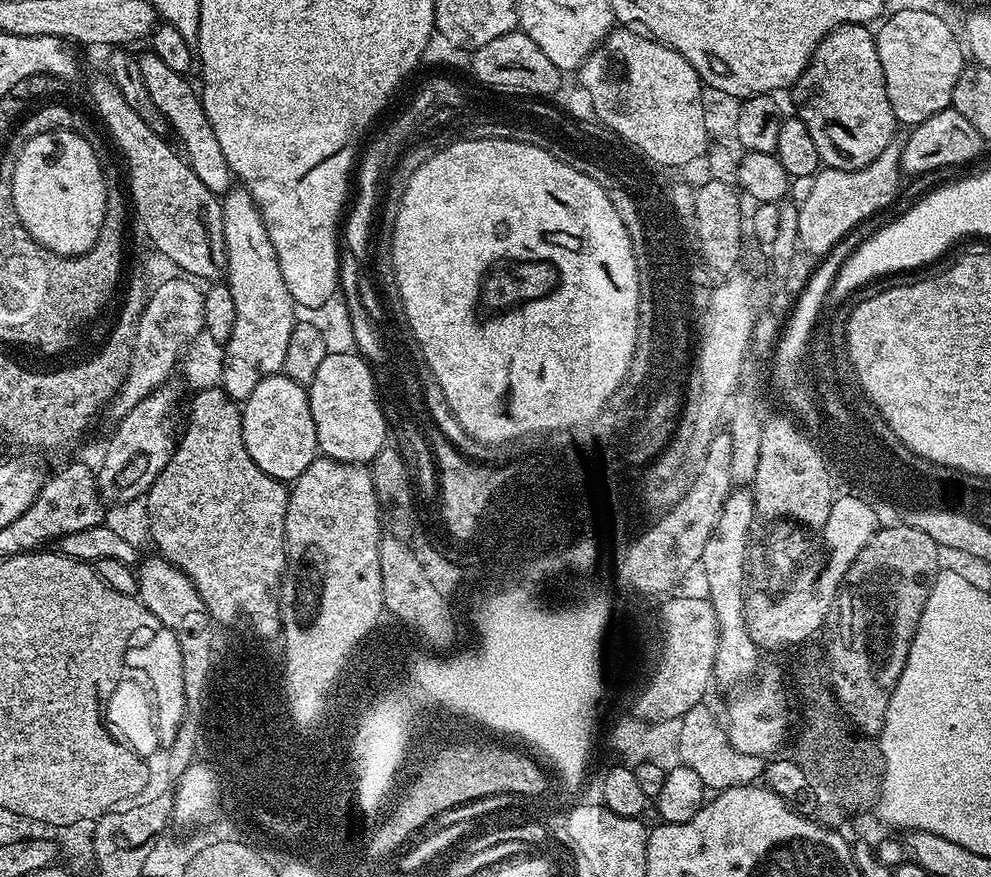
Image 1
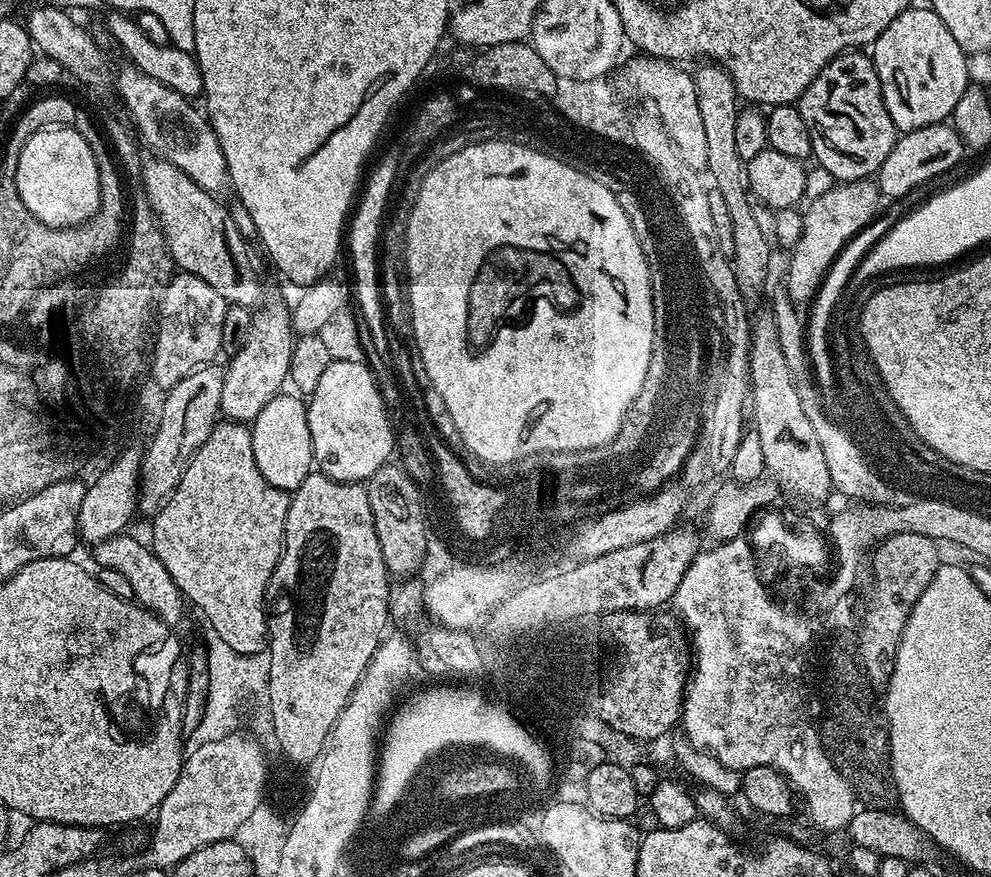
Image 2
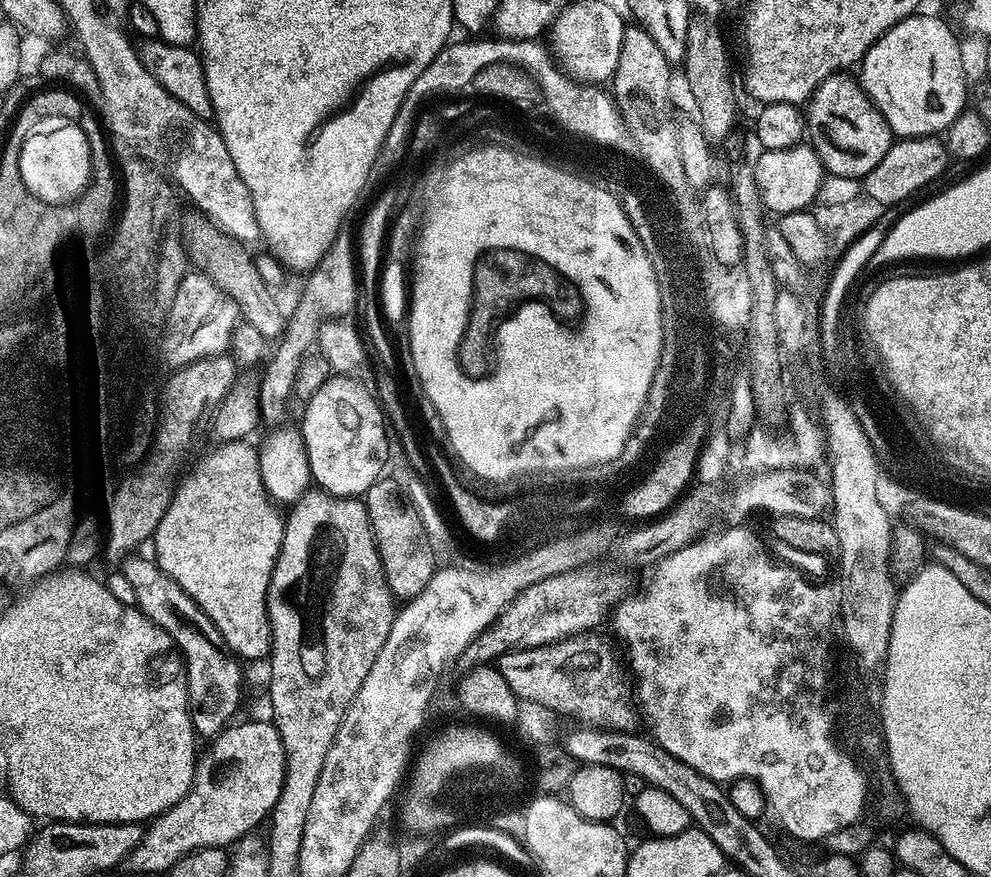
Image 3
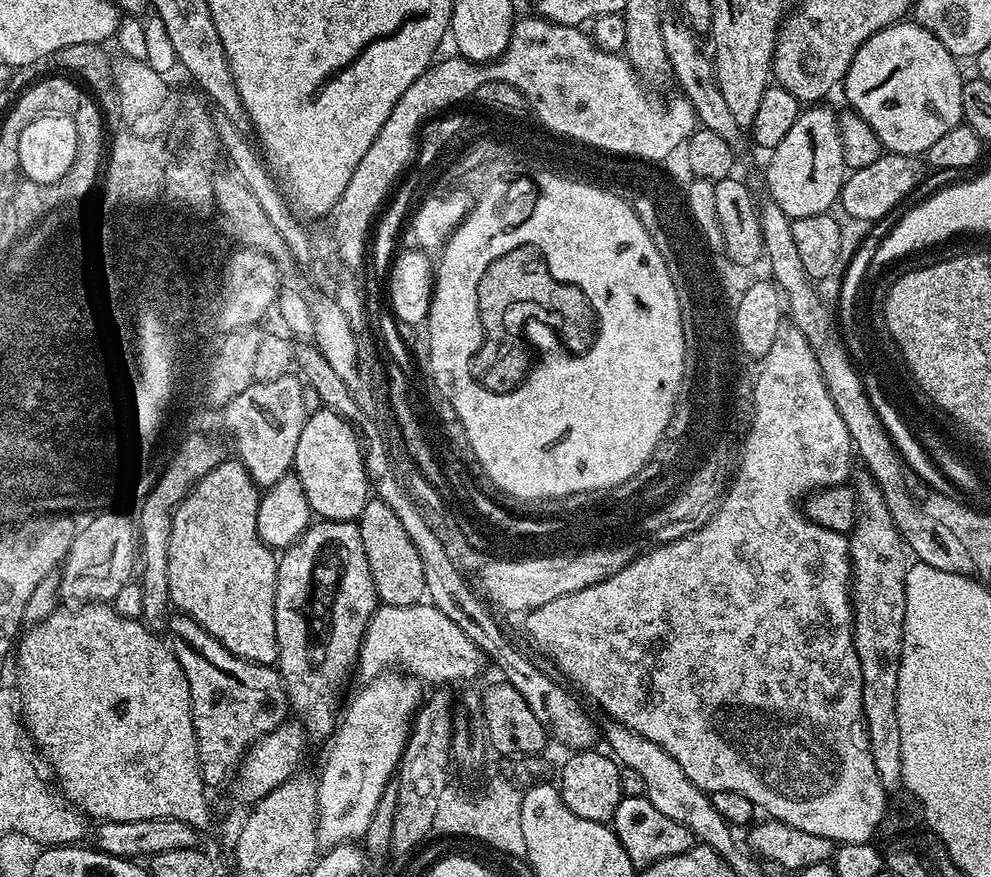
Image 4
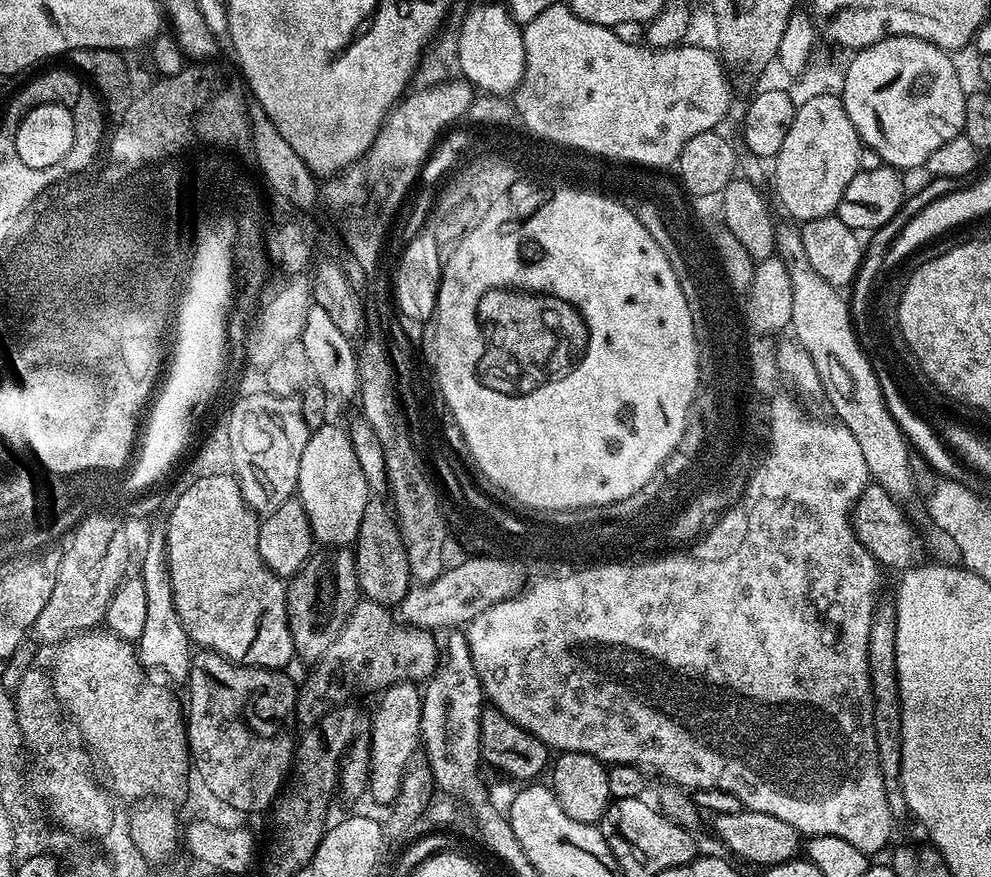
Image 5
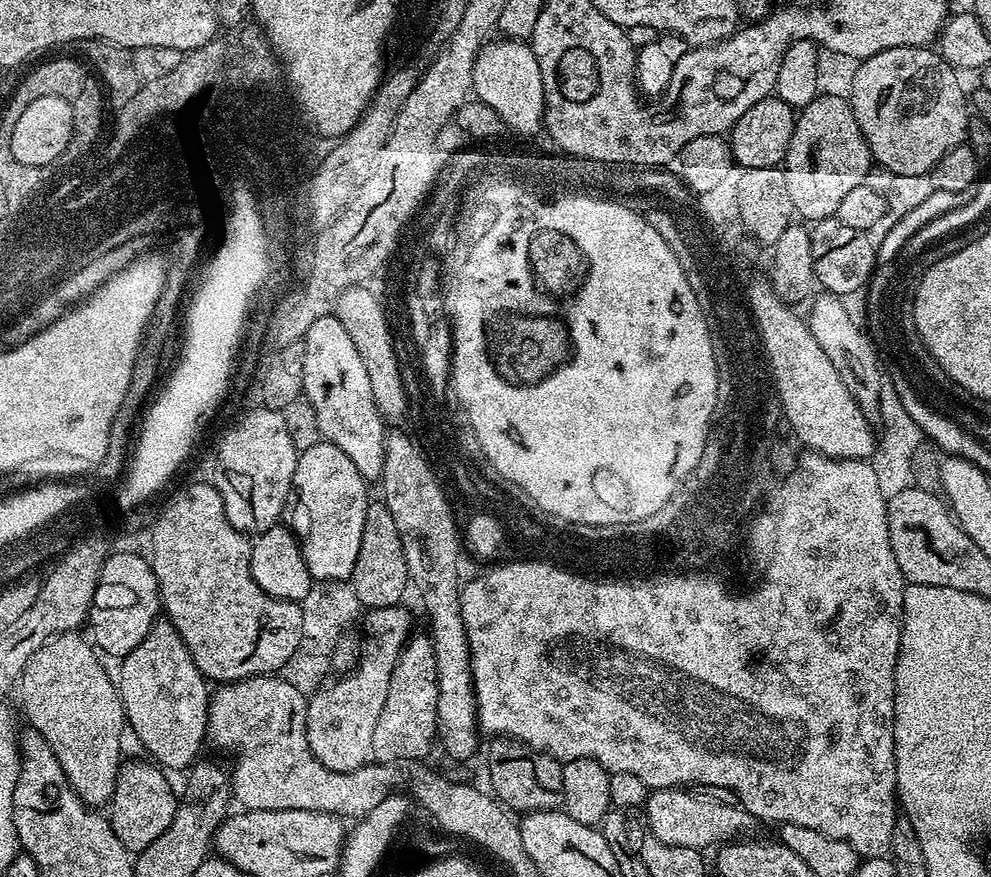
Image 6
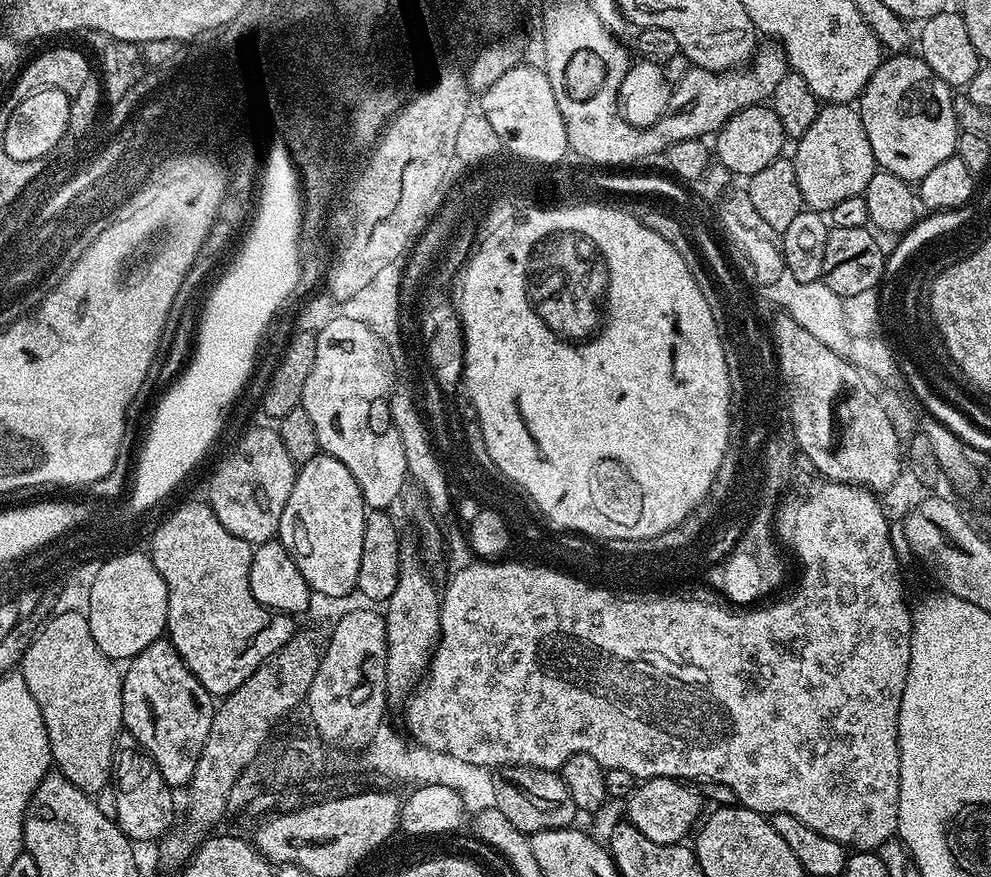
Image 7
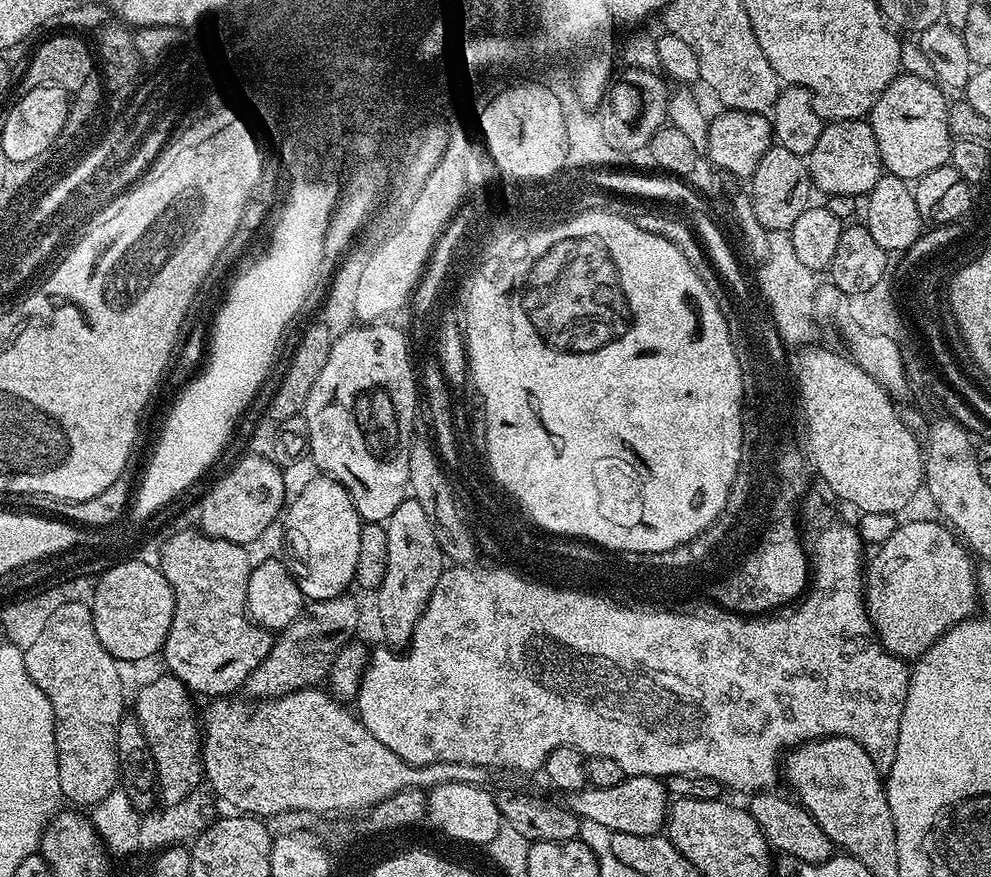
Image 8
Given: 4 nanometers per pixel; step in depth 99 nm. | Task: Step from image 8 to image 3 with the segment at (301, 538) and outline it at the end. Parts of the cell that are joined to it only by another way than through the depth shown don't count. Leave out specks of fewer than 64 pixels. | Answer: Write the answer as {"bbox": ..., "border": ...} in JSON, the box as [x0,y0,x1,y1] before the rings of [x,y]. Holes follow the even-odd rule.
{"bbox":[298,374,389,498],"border":[[[333,374],[328,377],[327,382],[325,382],[325,384],[322,386],[322,390],[318,390],[318,394],[314,394],[314,398],[310,398],[303,405],[304,421],[302,421],[300,425],[298,425],[298,431],[301,438],[304,440],[304,450],[306,452],[306,458],[308,459],[308,462],[310,464],[310,474],[312,475],[315,487],[319,489],[319,491],[327,492],[330,496],[347,498],[363,497],[364,493],[370,490],[370,486],[374,486],[374,482],[378,479],[381,479],[382,473],[384,472],[384,454],[386,451],[386,444],[389,439],[387,433],[384,434],[384,426],[386,428],[386,418],[382,413],[380,404],[375,400],[373,393],[371,391],[369,391],[370,393],[368,393],[367,390],[364,389],[364,387],[365,385],[363,383],[352,379],[349,376],[340,376],[337,374]]]}

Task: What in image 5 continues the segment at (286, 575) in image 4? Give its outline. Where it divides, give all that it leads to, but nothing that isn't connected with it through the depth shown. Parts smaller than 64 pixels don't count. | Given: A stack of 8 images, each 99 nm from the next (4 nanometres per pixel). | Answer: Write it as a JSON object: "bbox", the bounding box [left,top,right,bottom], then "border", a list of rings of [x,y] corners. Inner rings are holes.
{"bbox":[287,547,361,662],"border":[[[347,547],[335,550],[320,550],[309,556],[308,561],[300,567],[300,571],[287,581],[288,589],[288,625],[292,641],[296,647],[295,655],[309,662],[315,662],[339,636],[346,626],[357,601],[361,599],[360,583],[356,577],[356,558]]]}

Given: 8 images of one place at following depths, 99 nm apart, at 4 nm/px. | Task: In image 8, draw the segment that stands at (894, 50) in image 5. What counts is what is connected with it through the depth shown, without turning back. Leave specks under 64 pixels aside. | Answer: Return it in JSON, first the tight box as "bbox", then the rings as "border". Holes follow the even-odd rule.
{"bbox":[870,74,954,182],"border":[[[901,74],[892,79],[890,86],[886,86],[886,90],[882,90],[878,102],[874,102],[870,113],[870,123],[874,130],[874,138],[878,142],[881,165],[891,175],[915,182],[926,174],[930,174],[930,170],[938,170],[938,166],[949,163],[954,137],[948,129],[947,122],[950,100],[943,94],[945,95],[937,83]]]}

